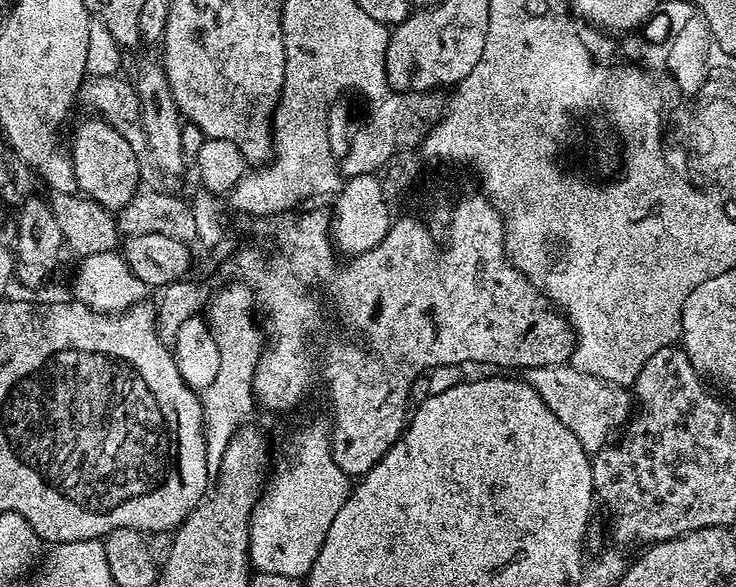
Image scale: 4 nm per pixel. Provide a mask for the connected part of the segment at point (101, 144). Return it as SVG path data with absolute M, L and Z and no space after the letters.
M101 118L84 120L72 136L70 155L80 192L109 210L124 208L138 193L141 157L136 156L130 142L118 134L114 126Z

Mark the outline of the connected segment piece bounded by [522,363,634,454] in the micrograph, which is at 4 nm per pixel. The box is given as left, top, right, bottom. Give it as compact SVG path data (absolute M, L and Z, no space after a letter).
M571 363L525 368L522 378L538 394L538 398L550 406L554 418L558 418L558 422L562 422L562 426L566 426L566 430L582 442L589 454L602 451L618 430L627 425L634 411L634 396L627 387L594 378L581 368L573 368Z

